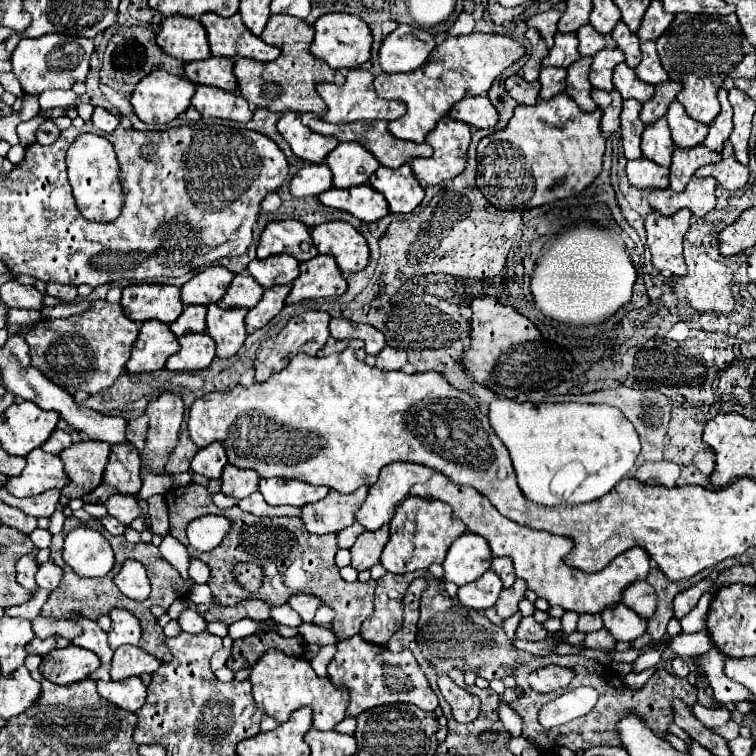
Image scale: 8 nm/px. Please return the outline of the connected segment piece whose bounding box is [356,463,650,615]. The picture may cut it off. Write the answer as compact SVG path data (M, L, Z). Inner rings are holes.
M392 463L386 469L382 469L378 483L368 489L366 501L356 511L356 521L366 531L374 531L382 527L384 523L390 523L390 519L396 513L396 507L406 497L424 497L424 499L436 499L436 501L448 503L454 509L456 517L462 519L464 525L472 533L482 535L490 543L494 557L506 555L512 559L516 577L524 579L530 591L546 599L550 605L562 607L564 611L576 611L580 615L602 613L604 609L618 605L624 589L632 585L634 581L646 579L650 571L650 557L641 547L628 549L626 553L614 558L606 569L596 571L596 573L584 573L584 571L572 569L564 565L564 555L572 549L570 539L514 523L506 519L504 515L500 515L498 509L492 507L492 503L484 495L480 495L476 489L448 481L444 473L436 473L424 465L414 465L414 463Z

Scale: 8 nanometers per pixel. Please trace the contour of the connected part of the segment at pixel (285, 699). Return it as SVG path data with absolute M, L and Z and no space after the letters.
M270 649L254 667L252 667L252 693L256 705L266 711L266 715L274 717L278 723L288 721L292 711L300 707L312 707L314 711L314 727L320 731L332 731L344 717L348 707L348 691L344 687L336 687L330 677L318 677L304 657L290 657L278 649Z

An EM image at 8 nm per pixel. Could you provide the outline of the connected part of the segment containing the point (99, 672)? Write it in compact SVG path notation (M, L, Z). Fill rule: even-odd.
M78 617L76 619L84 633L80 637L76 637L76 641L72 641L74 645L82 647L82 649L88 649L92 653L96 653L100 657L100 669L96 669L96 673L90 673L88 679L92 681L108 681L110 679L110 659L112 659L112 649L108 647L108 641L106 641L106 633L98 627L96 621L88 621L88 619L82 619Z

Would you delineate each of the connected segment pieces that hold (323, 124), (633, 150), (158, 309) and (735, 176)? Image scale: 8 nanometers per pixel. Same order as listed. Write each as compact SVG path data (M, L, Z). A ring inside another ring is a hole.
M314 117L310 121L310 127L320 133L320 135L332 135L340 141L354 141L354 143L360 143L364 149L368 149L382 167L390 167L390 169L398 169L400 165L404 163L410 163L414 157L432 157L432 147L422 143L410 143L410 141L402 141L402 139L396 139L394 135L390 135L388 131L388 121L352 121L352 123L338 123L338 125L332 125L328 121L322 121L318 117Z
M634 99L624 101L622 109L622 145L624 145L624 155L626 159L640 159L642 149L640 149L640 135L644 133L644 123L640 121L640 109L642 105Z
M132 283L122 291L120 303L126 317L132 321L156 319L162 323L172 323L184 311L180 289L172 285Z
M726 141L724 143L724 151L722 151L722 161L716 163L716 165L700 167L696 171L696 177L714 177L724 189L736 191L736 189L746 185L746 181L748 181L748 167L744 167L742 163L736 161L732 143Z

